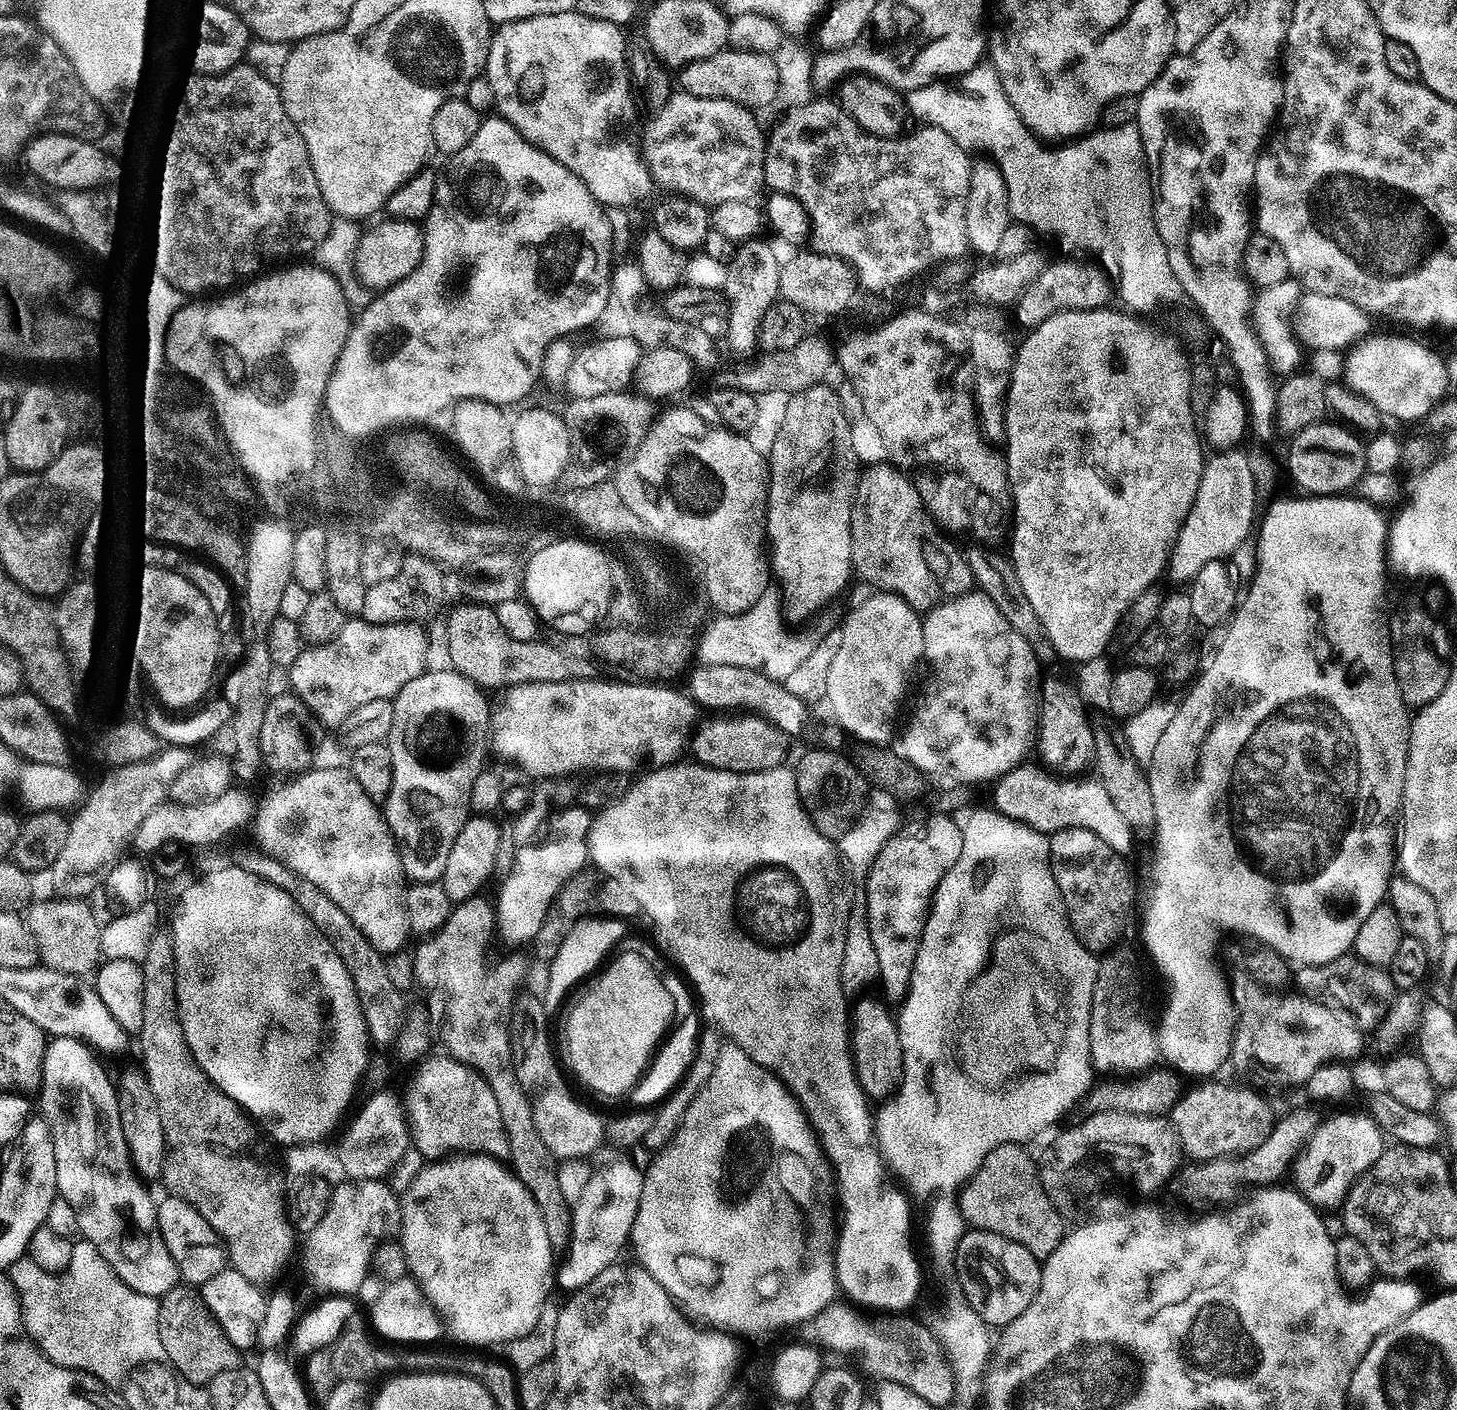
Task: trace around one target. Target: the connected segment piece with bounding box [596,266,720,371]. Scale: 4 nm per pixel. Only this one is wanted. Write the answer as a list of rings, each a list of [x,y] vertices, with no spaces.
[[[632,266],[629,272],[612,273],[612,286],[610,298],[607,299],[605,309],[599,315],[596,330],[602,338],[606,337],[630,337],[638,341],[643,349],[672,349],[681,351],[690,358],[693,367],[697,370],[712,370],[720,362],[719,343],[710,338],[706,330],[702,330],[700,324],[679,322],[669,316],[658,314],[651,300],[652,294],[648,287],[645,275],[639,266]]]

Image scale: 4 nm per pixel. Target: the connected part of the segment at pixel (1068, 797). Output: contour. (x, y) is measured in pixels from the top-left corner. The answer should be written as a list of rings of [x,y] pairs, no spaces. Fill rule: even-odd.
[[[1025,762],[995,781],[990,804],[1002,815],[1047,834],[1067,828],[1090,830],[1098,834],[1106,846],[1113,848],[1120,856],[1127,857],[1132,848],[1134,830],[1126,818],[1122,818],[1122,813],[1115,808],[1114,801],[1110,799],[1110,794],[1106,794],[1099,780],[1080,779],[1084,778],[1059,778],[1043,766],[1035,768],[1032,762]]]

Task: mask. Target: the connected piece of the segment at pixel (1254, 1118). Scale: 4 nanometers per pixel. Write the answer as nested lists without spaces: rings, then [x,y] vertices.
[[[1200,1082],[1197,1088],[1187,1089],[1170,1113],[1181,1153],[1192,1162],[1244,1156],[1266,1142],[1274,1123],[1271,1106],[1250,1089],[1212,1083],[1216,1082]]]

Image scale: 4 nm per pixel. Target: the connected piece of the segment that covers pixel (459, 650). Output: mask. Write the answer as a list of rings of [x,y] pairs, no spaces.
[[[464,602],[448,616],[448,660],[455,671],[460,672],[470,682],[482,690],[500,688],[507,690],[515,684],[537,684],[538,682],[562,682],[563,680],[583,680],[593,675],[591,659],[567,656],[552,644],[540,644],[536,640],[518,642],[506,634],[502,622],[498,622],[495,607],[475,602]]]

